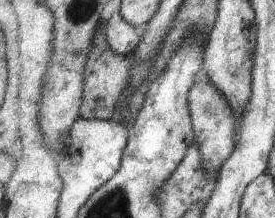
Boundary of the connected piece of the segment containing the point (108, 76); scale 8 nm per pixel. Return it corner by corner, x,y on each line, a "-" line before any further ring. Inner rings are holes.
106,24
98,27
92,51
88,53
88,61
84,71
84,98
80,109
80,118
100,119
100,121
112,121
117,113
121,97
129,87
130,58
113,51
106,36

